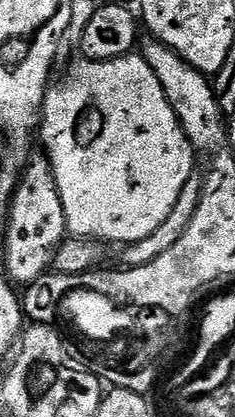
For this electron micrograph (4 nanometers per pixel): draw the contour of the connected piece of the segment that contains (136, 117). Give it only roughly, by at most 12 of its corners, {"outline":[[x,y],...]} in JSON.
{"outline":[[139,53],[79,61],[38,134],[68,234],[131,244],[194,151]]}

